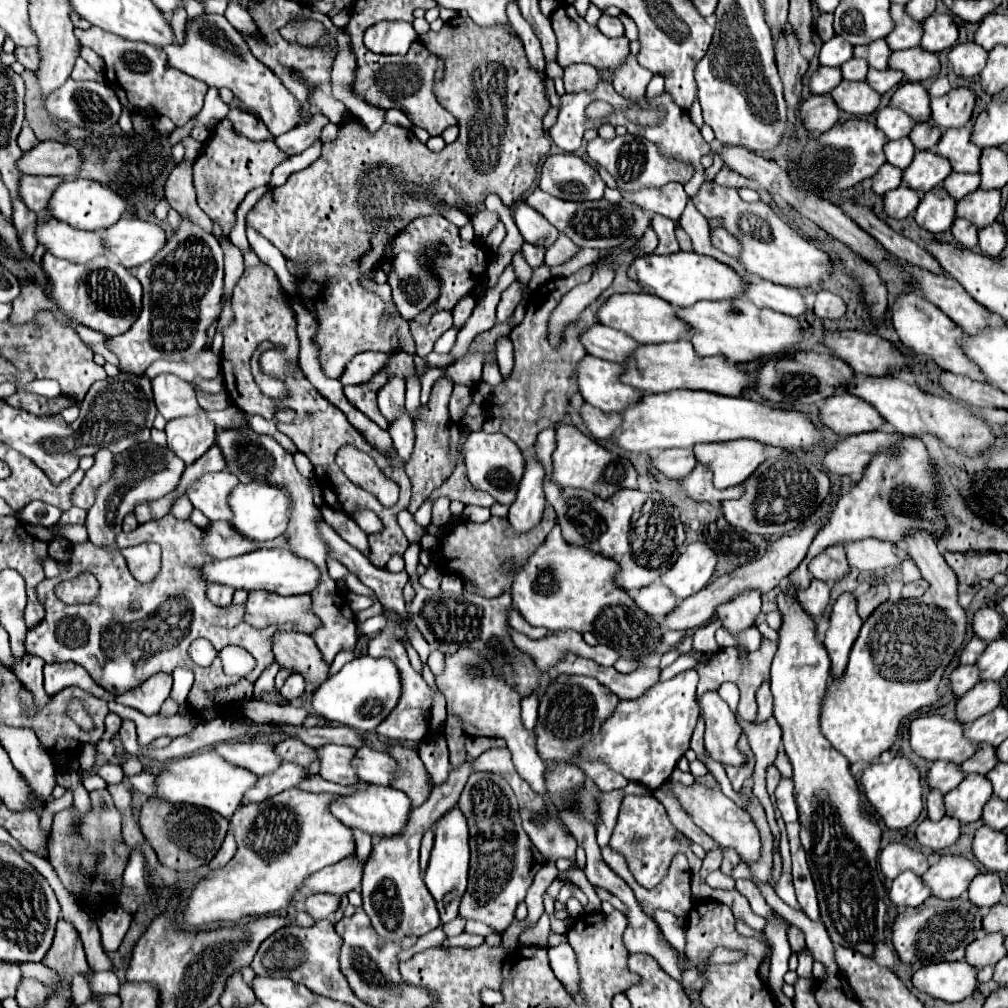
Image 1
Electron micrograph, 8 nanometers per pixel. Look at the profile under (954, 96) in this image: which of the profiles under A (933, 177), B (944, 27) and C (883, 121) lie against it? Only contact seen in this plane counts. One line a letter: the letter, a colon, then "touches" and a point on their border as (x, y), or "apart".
A: apart
B: apart
C: apart

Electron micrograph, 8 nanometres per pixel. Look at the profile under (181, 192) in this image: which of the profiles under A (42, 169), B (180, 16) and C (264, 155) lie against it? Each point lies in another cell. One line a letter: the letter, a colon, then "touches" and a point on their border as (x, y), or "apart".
A: apart
B: apart
C: touches (196, 196)

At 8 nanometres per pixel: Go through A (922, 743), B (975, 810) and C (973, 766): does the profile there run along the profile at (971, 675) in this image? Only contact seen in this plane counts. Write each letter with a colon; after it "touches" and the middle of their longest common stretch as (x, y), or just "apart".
A: apart
B: apart
C: apart

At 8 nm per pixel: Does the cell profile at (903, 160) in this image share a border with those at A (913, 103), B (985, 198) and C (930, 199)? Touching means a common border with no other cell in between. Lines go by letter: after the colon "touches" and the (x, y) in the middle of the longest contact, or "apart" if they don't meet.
A: apart
B: apart
C: apart

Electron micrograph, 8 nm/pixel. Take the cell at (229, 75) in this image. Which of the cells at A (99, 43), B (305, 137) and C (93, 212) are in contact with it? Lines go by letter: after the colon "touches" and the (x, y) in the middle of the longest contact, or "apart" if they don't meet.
A: touches (183, 71)
B: touches (289, 130)
C: apart

